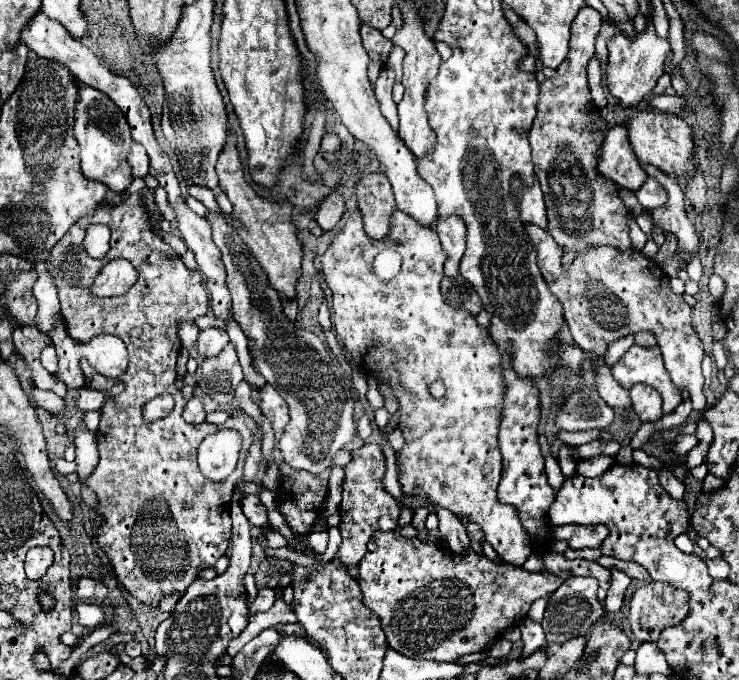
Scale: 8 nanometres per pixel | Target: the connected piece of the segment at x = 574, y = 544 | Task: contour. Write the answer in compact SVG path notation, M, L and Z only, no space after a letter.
M559 525L553 529L555 541L565 541L571 549L585 549L585 547L601 547L603 539L607 537L607 527L583 527L583 525Z

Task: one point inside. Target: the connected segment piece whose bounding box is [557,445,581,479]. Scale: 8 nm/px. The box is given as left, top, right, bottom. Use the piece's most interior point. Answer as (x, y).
(568, 463)

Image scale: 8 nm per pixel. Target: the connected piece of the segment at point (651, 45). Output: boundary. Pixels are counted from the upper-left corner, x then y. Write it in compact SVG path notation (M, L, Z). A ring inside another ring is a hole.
M651 13L647 15L647 27L635 35L613 35L607 43L609 49L609 63L607 63L607 85L611 93L619 99L623 107L637 105L645 99L647 93L653 91L657 79L663 75L663 65L671 57L669 41L659 37L653 27Z

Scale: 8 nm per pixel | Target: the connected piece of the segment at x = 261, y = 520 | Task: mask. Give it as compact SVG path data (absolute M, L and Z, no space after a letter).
M245 495L243 497L243 513L259 529L263 529L267 525L267 509L263 507L263 503L257 495Z

